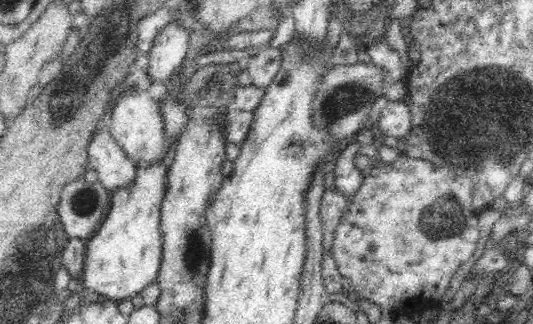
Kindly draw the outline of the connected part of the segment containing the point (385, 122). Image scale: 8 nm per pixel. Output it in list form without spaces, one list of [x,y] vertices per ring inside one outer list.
[[[388,100],[374,128],[398,140],[408,139],[412,130],[410,108],[402,101]]]

